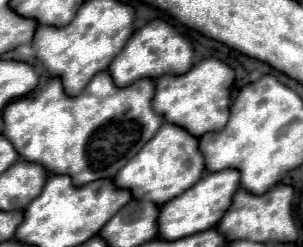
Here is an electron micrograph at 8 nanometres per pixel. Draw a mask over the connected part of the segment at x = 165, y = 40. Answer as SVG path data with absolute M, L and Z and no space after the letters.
M156 18L132 34L122 52L112 60L108 72L114 78L116 86L128 86L144 76L156 80L164 74L184 74L192 68L192 58L194 58L194 48L190 40L166 20Z

